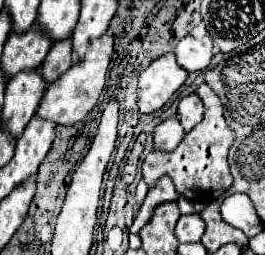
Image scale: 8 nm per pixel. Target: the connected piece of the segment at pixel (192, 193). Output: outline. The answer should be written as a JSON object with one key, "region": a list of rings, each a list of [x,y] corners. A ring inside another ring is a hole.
{"region":[[[201,83],[197,89],[197,95],[201,97],[201,101],[205,103],[205,117],[199,125],[195,125],[185,139],[177,145],[175,151],[171,153],[159,153],[157,149],[153,149],[145,159],[143,159],[143,177],[147,181],[149,187],[155,185],[155,181],[161,175],[169,175],[175,183],[175,189],[179,195],[191,199],[191,201],[203,201],[209,203],[213,199],[217,199],[231,183],[233,177],[229,173],[229,163],[227,163],[227,153],[229,147],[233,145],[235,133],[233,129],[225,123],[223,117],[223,105],[219,101],[219,97],[209,89],[207,83]],[[213,163],[213,165],[209,165]]]}

